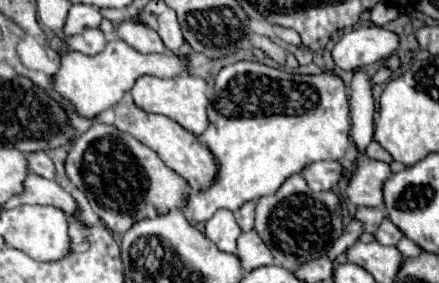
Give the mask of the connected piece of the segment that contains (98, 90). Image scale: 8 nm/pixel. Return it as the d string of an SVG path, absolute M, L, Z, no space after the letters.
M116 38L106 44L106 48L96 56L86 56L80 52L68 52L62 54L62 66L60 72L54 76L56 90L68 98L78 114L86 118L94 118L106 108L120 102L120 98L132 88L134 80L142 74L152 74L158 78L174 78L180 72L188 70L188 60L184 56L162 52L162 54L142 54L128 46L124 40Z

